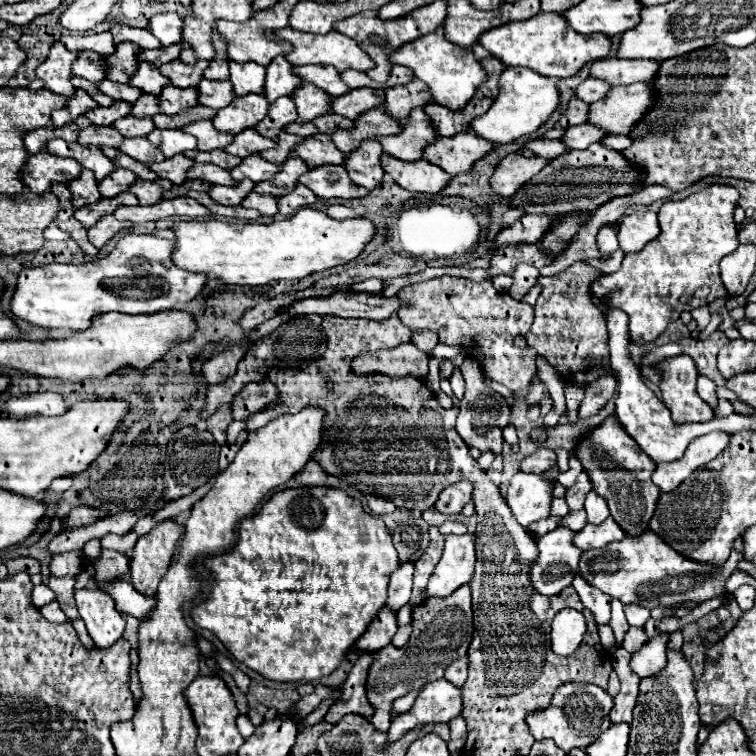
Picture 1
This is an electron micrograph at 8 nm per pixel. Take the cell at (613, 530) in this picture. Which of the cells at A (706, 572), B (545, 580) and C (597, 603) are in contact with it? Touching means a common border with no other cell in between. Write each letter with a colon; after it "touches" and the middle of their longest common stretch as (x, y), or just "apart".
A: touches (605, 545)
B: touches (575, 545)
C: apart

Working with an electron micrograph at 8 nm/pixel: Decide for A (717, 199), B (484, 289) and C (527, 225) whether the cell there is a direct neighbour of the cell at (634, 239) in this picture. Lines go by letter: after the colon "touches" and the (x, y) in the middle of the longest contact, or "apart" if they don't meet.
A: touches (652, 240)
B: apart
C: apart

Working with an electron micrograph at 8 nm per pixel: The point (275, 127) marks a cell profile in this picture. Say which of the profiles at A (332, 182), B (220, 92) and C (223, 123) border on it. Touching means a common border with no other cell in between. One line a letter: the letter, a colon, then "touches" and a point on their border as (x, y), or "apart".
A: apart
B: apart
C: touches (265, 117)

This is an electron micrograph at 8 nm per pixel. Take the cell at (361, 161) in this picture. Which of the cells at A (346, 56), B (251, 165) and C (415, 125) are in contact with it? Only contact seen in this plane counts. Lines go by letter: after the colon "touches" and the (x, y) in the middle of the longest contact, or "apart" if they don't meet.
A: apart
B: apart
C: touches (381, 145)

